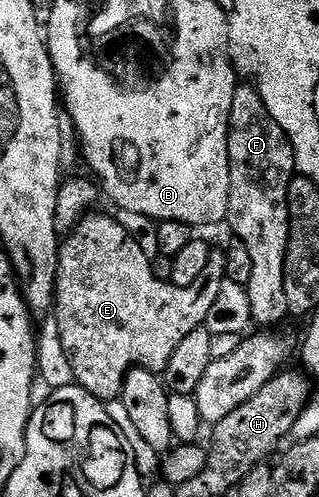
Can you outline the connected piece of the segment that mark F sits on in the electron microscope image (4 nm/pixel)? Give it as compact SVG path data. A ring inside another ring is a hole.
M245 82L238 87L237 93L235 94L235 102L233 103L233 109L231 110L231 118L229 119L229 165L231 166L231 190L229 191L229 214L227 217L227 224L230 224L233 227L233 236L236 239L239 239L243 242L243 246L247 246L247 251L251 253L251 278L249 279L249 283L247 285L249 290L249 297L251 298L251 314L253 315L253 324L259 326L262 324L262 329L265 330L273 330L276 324L281 324L284 320L287 320L289 316L289 307L287 306L287 294L283 290L283 278L285 277L285 259L287 258L287 242L289 241L289 187L291 186L291 182L293 181L293 177L297 172L297 163L295 162L295 154L293 153L293 145L289 143L288 138L285 136L285 131L279 126L279 122L275 122L275 118L271 118L271 114L267 110L267 106L263 102L263 98L260 93L257 92L256 87L252 83Z

